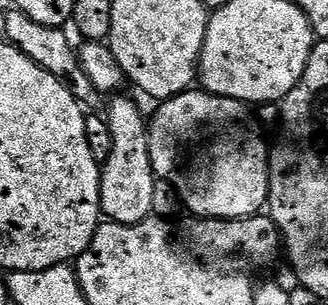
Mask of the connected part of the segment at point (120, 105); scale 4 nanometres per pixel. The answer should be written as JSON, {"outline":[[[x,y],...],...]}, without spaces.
{"outline":[[[119,94],[107,108],[107,128],[111,131],[111,149],[107,161],[101,164],[99,211],[113,224],[140,224],[152,215],[153,190],[156,174],[151,165],[149,142],[147,141],[148,121],[143,120],[139,108],[129,97]]]}

